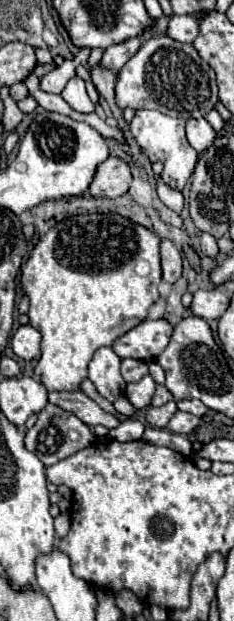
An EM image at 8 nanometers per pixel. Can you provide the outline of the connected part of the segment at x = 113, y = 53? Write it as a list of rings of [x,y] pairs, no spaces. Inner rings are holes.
[[[131,39],[131,41],[119,43],[119,45],[111,45],[111,47],[105,49],[105,53],[103,53],[99,65],[117,73],[117,71],[137,53],[139,47],[141,47],[139,39]]]

